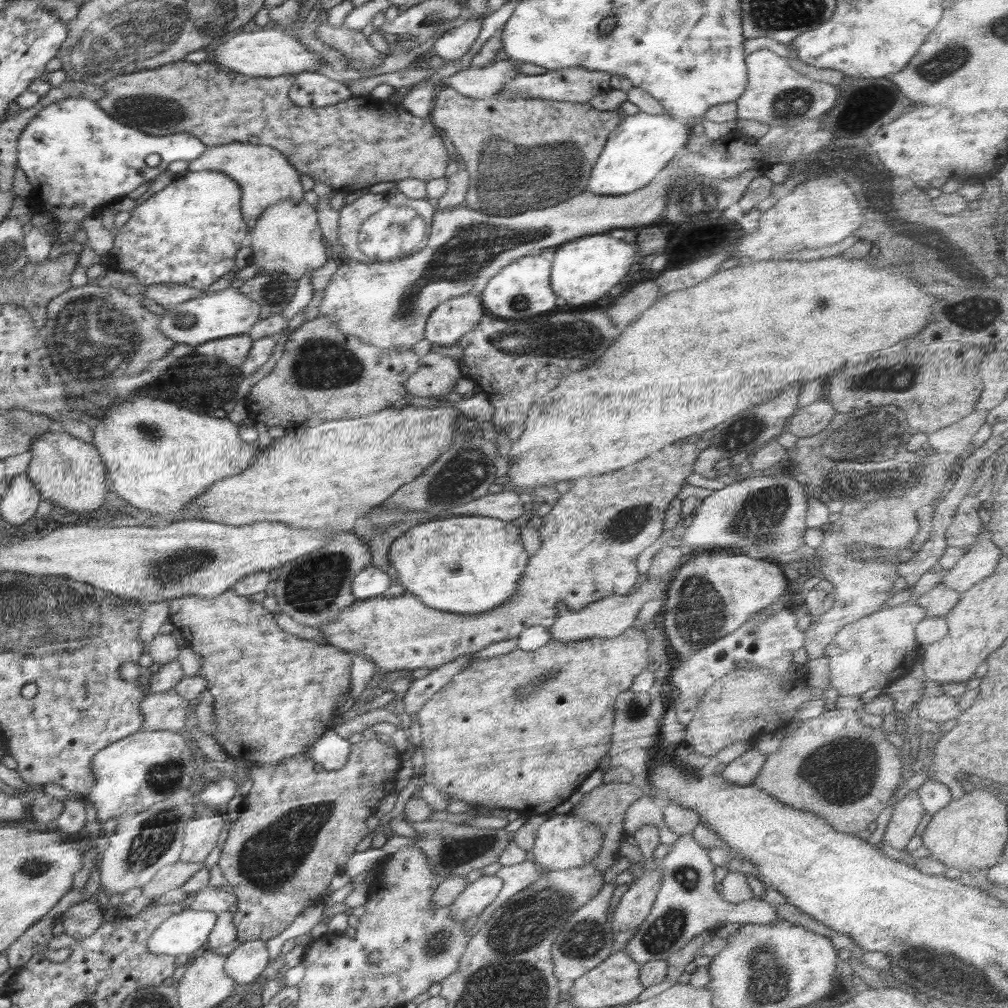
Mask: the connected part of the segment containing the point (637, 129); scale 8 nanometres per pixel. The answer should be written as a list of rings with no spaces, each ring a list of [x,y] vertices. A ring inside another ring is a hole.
[[[641,111],[628,115],[607,139],[590,171],[586,191],[600,195],[621,195],[646,186],[685,147],[690,134],[690,123],[672,115]]]

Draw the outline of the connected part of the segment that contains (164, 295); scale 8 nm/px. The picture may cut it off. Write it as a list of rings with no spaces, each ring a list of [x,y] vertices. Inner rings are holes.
[[[167,282],[156,283],[147,287],[141,286],[140,290],[142,297],[150,298],[152,302],[156,302],[156,304],[160,304],[165,308],[198,298],[205,292],[204,289],[198,290],[198,288]]]

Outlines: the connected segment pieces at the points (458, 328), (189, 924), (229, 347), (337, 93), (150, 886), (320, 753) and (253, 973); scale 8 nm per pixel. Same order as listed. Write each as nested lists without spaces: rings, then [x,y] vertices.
[[[466,293],[438,305],[426,321],[425,338],[441,346],[457,344],[464,334],[472,332],[484,316],[479,296]]]
[[[182,910],[158,926],[148,942],[150,953],[190,954],[205,944],[216,921],[212,911]]]
[[[238,334],[202,343],[196,347],[200,354],[212,354],[225,360],[230,366],[240,366],[248,357],[253,346],[248,334]]]
[[[304,71],[292,78],[288,97],[297,106],[331,106],[353,97],[346,84],[327,78],[318,71]]]
[[[178,861],[174,864],[162,867],[152,877],[152,880],[145,884],[142,889],[142,894],[152,896],[154,898],[170,892],[174,888],[181,887],[192,874],[196,874],[198,870],[205,867],[205,862],[182,862]]]
[[[328,728],[314,739],[314,743],[304,753],[308,754],[314,762],[318,762],[321,768],[338,770],[348,761],[350,745],[349,739],[342,738],[332,728]]]
[[[262,940],[244,941],[226,955],[224,971],[238,985],[254,982],[270,962],[266,943]]]

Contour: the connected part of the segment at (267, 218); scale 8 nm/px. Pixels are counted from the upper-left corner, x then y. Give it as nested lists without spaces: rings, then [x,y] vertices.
[[[281,200],[272,204],[256,221],[254,227],[249,229],[245,243],[250,243],[252,255],[248,263],[258,265],[258,272],[272,274],[272,272],[286,273],[288,277],[300,280],[304,273],[314,272],[324,266],[330,259],[326,242],[320,230],[316,212],[303,200]]]

